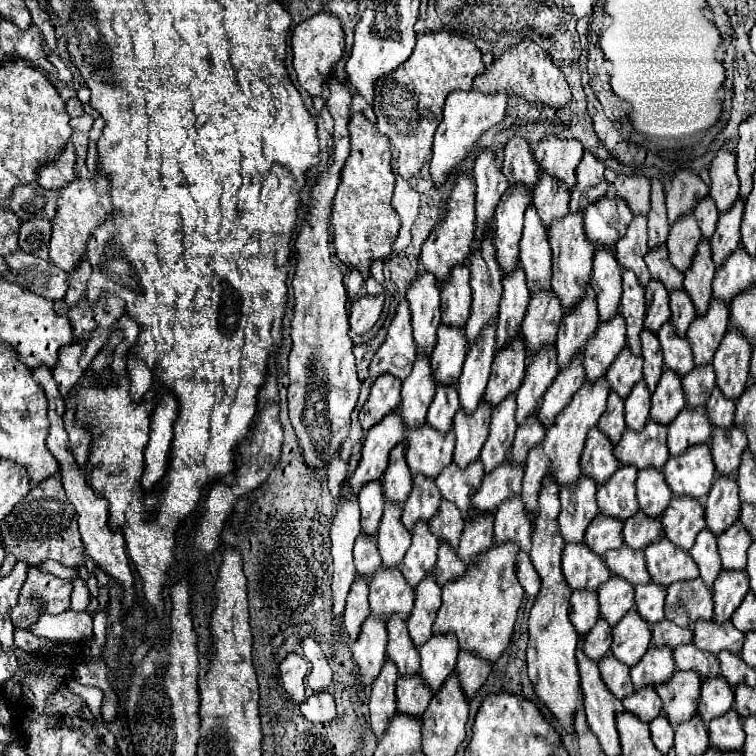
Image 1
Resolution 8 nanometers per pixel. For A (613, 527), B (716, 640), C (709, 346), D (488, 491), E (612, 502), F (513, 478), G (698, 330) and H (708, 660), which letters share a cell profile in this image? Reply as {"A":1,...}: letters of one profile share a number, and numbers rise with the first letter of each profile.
{"A":1,"B":2,"C":3,"D":4,"E":5,"F":4,"G":3,"H":6}

